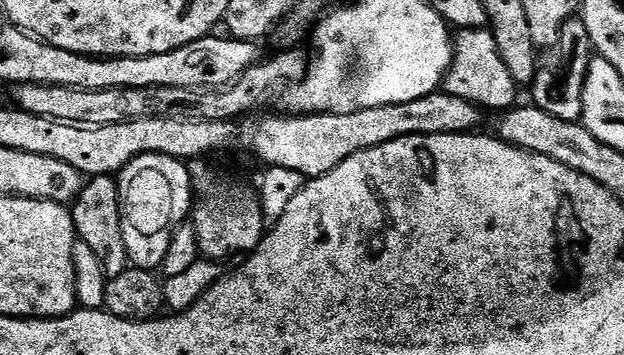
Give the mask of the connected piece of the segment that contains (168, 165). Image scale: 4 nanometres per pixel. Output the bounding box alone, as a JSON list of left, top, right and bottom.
[118,154,196,271]

